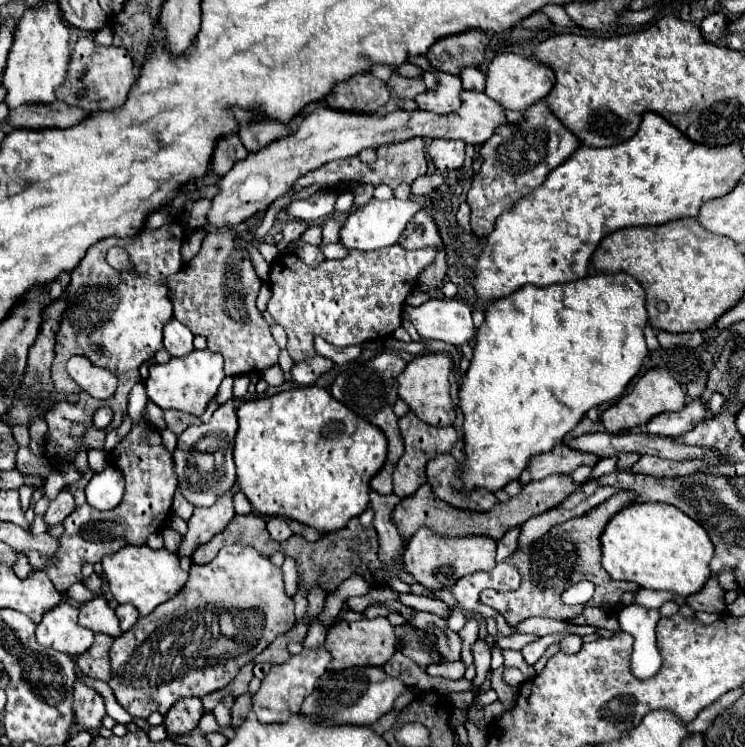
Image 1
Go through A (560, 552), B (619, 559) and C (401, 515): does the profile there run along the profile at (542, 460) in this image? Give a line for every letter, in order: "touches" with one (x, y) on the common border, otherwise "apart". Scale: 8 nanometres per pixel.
A: apart
B: apart
C: touches (551, 475)

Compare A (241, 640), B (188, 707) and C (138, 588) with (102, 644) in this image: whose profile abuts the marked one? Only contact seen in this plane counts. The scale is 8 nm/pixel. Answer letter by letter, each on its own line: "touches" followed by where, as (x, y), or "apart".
A: touches (110, 662)
B: apart
C: apart

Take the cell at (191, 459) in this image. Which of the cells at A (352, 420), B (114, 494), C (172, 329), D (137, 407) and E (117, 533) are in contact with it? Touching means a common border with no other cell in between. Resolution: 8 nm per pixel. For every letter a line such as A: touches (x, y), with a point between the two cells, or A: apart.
A: touches (234, 448)
B: apart
C: apart
D: apart
E: touches (177, 477)

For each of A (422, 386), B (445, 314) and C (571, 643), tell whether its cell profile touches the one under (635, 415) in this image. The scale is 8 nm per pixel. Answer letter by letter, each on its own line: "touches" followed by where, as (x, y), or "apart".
A: apart
B: apart
C: apart

